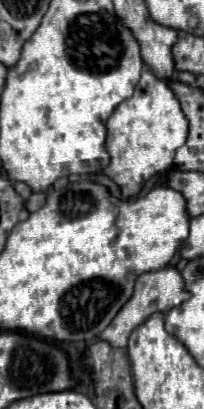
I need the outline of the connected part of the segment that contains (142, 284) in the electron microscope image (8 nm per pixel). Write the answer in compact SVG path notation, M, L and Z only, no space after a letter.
M174 266L168 268L160 268L160 270L152 270L152 272L144 272L134 286L134 294L128 300L128 304L124 304L124 308L118 312L118 316L112 320L112 324L100 334L102 340L106 340L108 344L112 344L114 348L126 348L128 336L130 332L142 324L150 314L154 312L166 312L178 304L182 304L184 300L188 300L188 290L184 288L184 278L180 276L180 270Z

